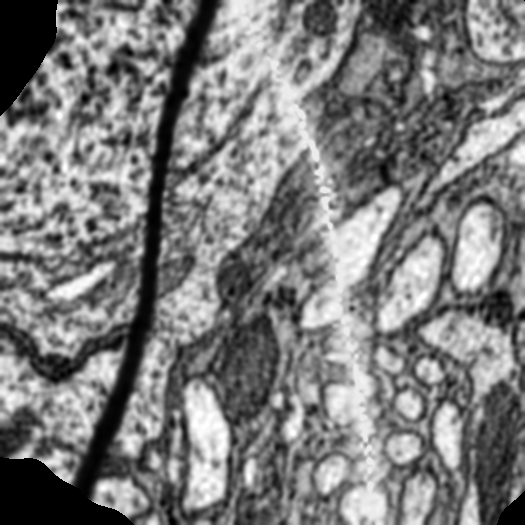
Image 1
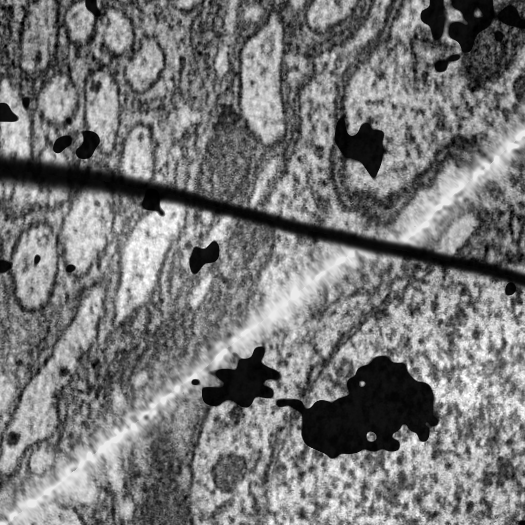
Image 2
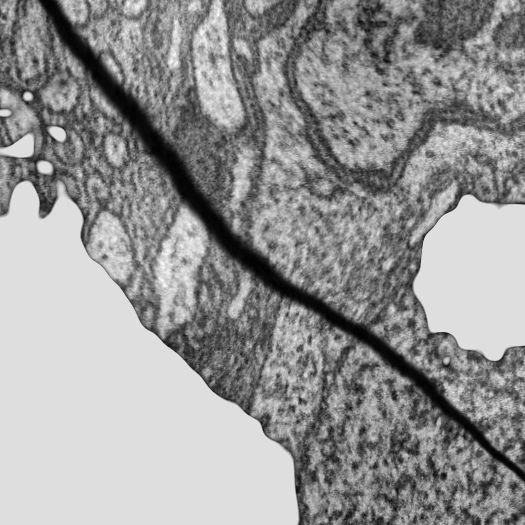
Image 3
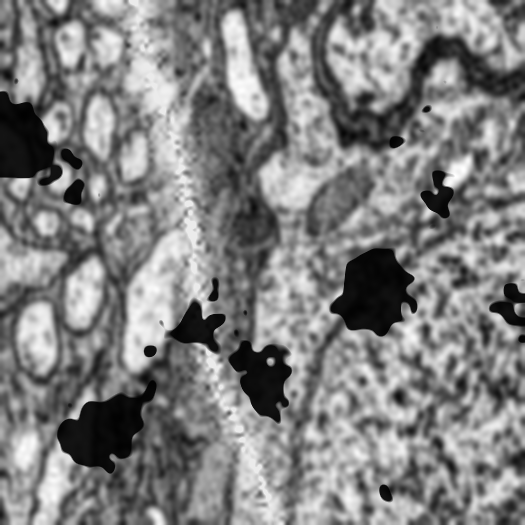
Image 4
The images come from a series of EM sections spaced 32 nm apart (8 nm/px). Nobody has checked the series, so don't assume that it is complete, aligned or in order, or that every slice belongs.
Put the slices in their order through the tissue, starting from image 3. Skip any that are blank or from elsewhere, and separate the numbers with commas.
3, 2, 1, 4

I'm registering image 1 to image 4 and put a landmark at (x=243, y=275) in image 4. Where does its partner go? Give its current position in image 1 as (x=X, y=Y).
(x=262, y=240)

